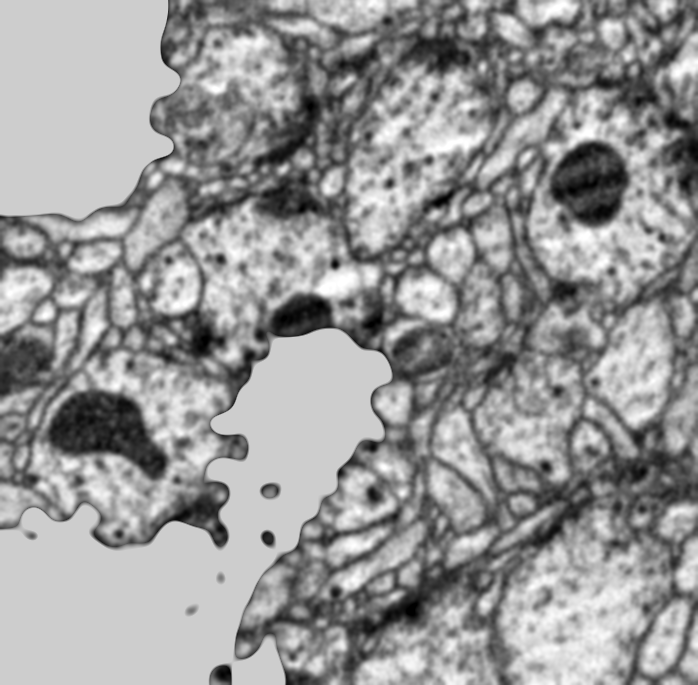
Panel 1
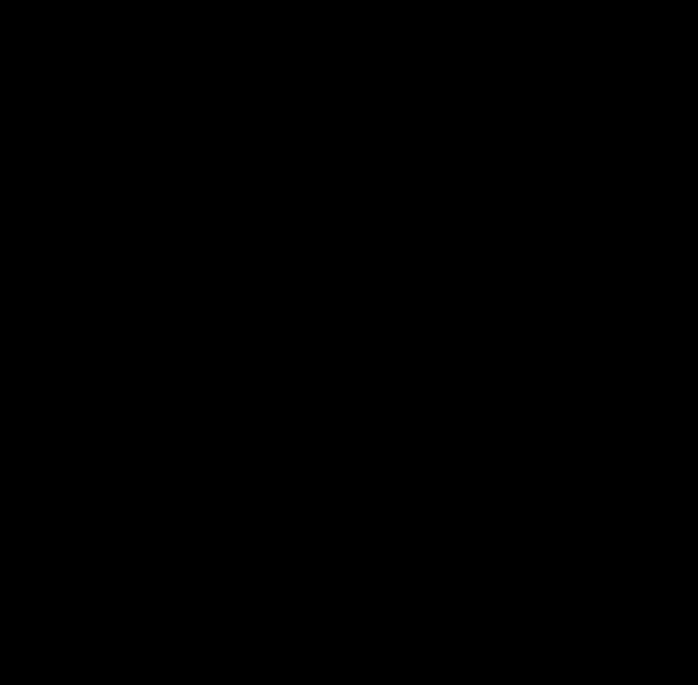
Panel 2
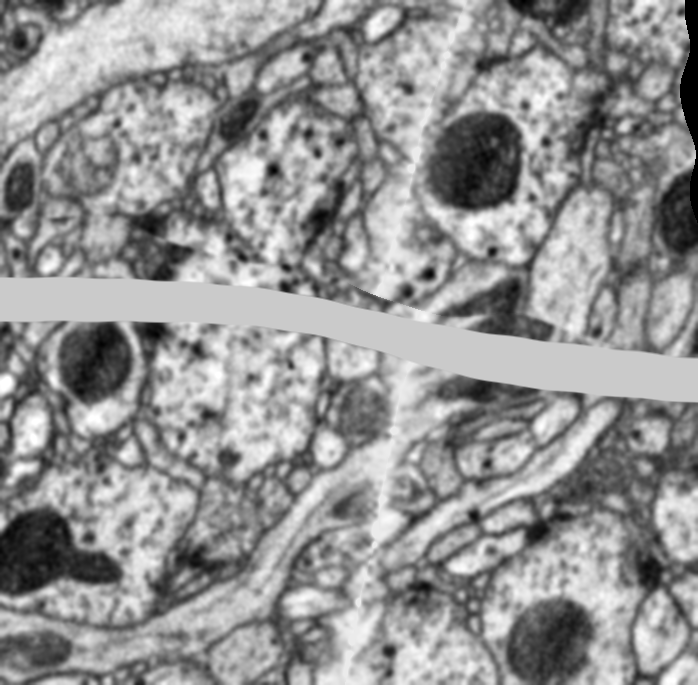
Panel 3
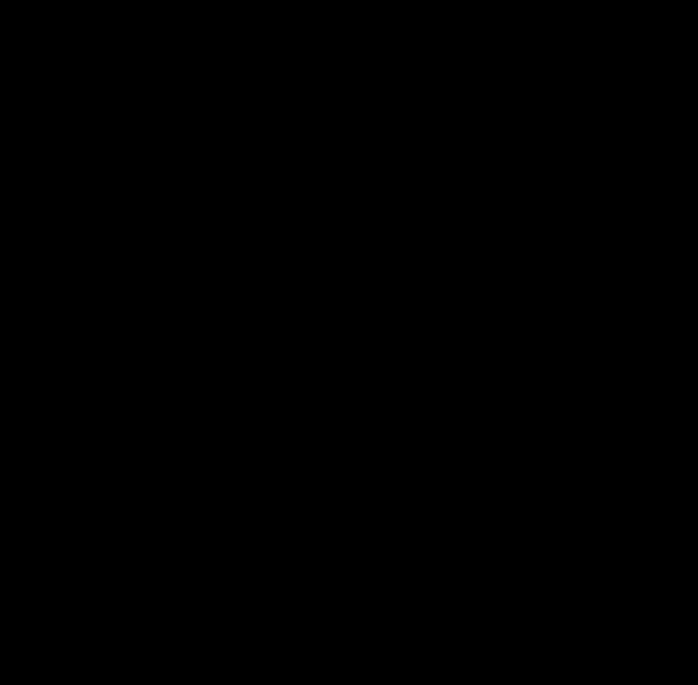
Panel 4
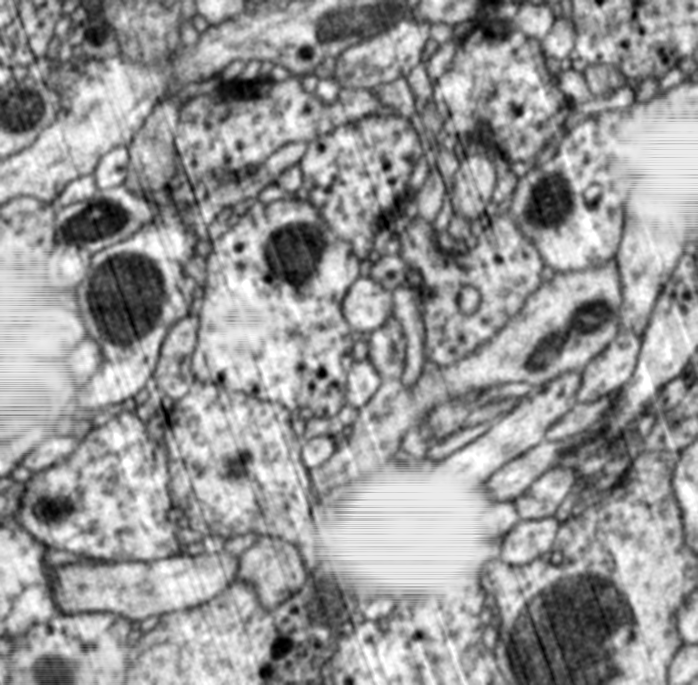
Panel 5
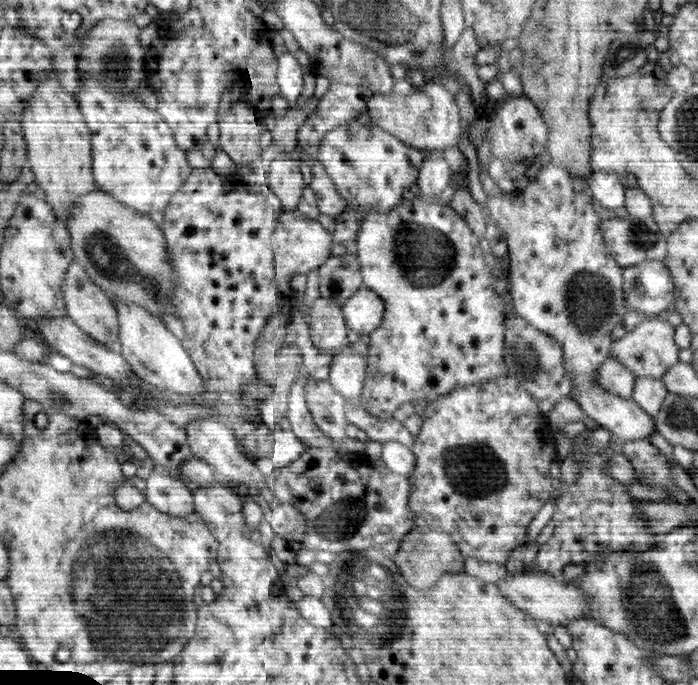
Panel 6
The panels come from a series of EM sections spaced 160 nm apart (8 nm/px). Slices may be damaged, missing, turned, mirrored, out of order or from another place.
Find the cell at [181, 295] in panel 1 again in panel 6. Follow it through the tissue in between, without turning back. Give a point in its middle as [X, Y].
[563, 284]

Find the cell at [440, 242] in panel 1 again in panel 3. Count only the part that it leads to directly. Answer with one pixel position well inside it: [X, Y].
[356, 255]

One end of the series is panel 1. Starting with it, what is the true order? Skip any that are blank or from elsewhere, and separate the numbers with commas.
1, 3, 5, 6

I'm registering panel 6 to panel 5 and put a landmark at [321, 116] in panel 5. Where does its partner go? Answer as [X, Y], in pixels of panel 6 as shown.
[399, 119]

